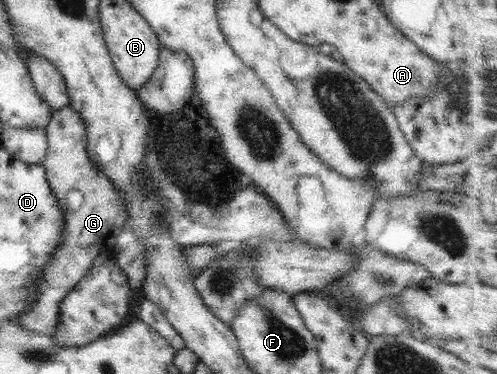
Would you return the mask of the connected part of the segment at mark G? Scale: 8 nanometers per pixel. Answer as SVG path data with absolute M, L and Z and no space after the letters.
M67 105L55 109L47 131L47 154L42 162L45 174L55 198L63 207L65 228L61 246L51 254L51 260L43 274L37 278L37 294L31 310L19 314L20 326L45 335L55 335L59 324L59 301L87 274L93 261L102 252L112 252L117 236L123 231L127 220L127 203L115 189L115 183L103 175L87 153L87 126L81 115Z

